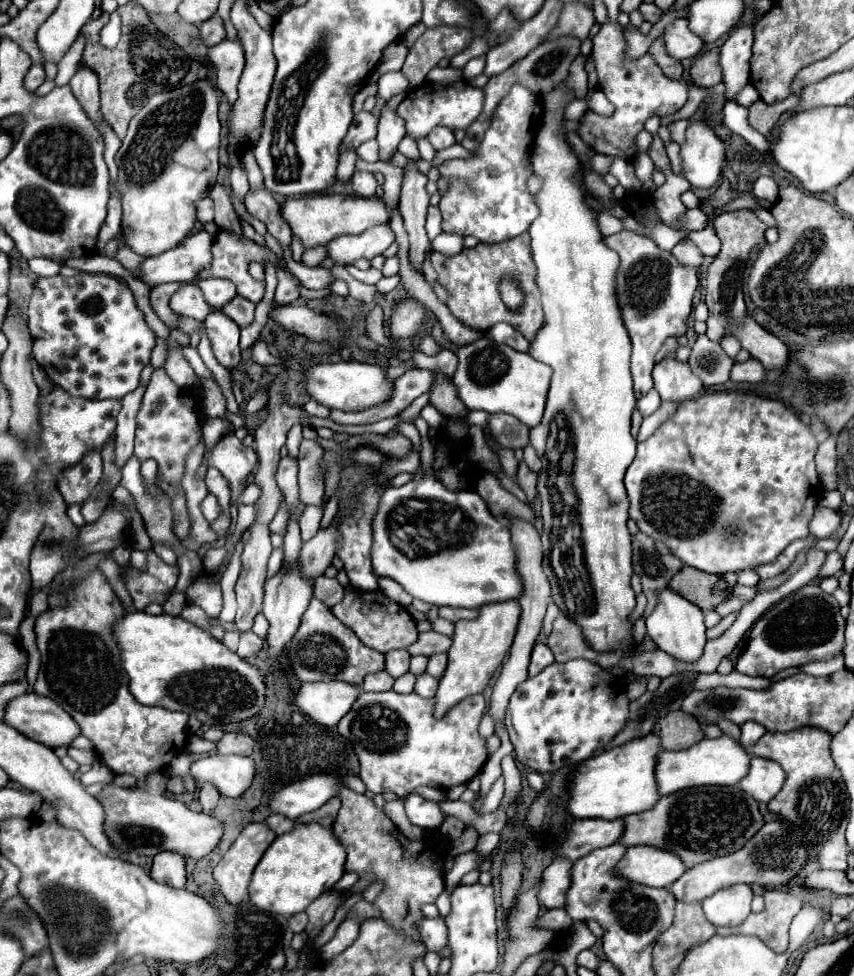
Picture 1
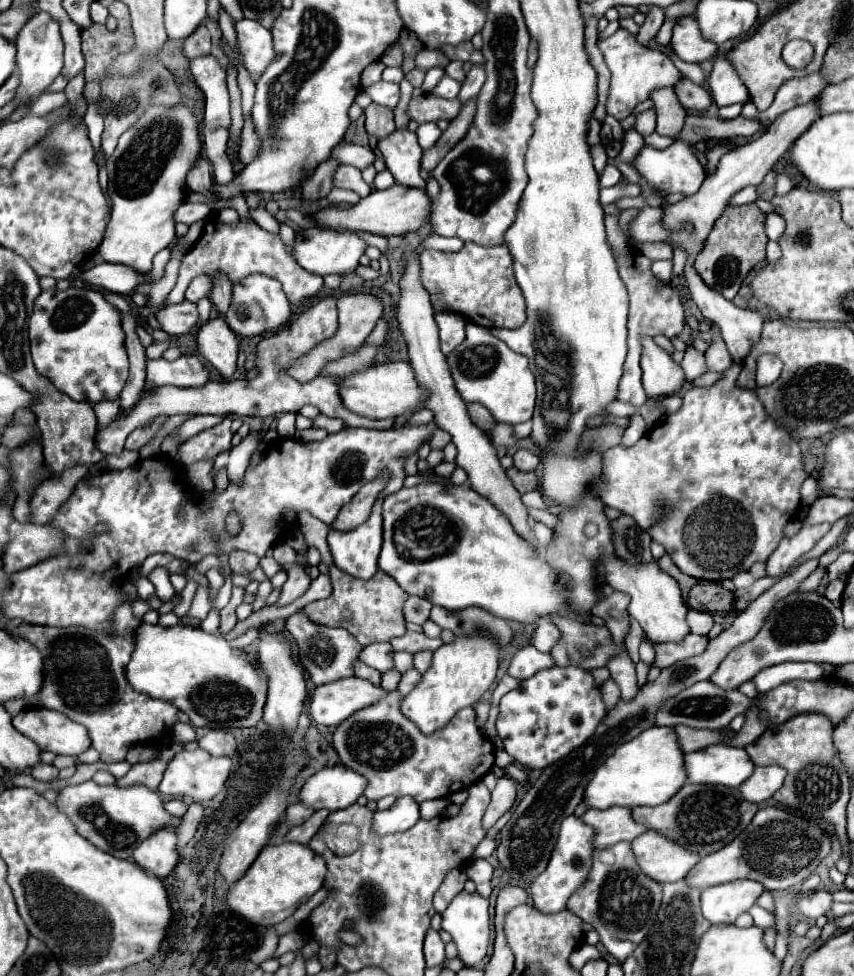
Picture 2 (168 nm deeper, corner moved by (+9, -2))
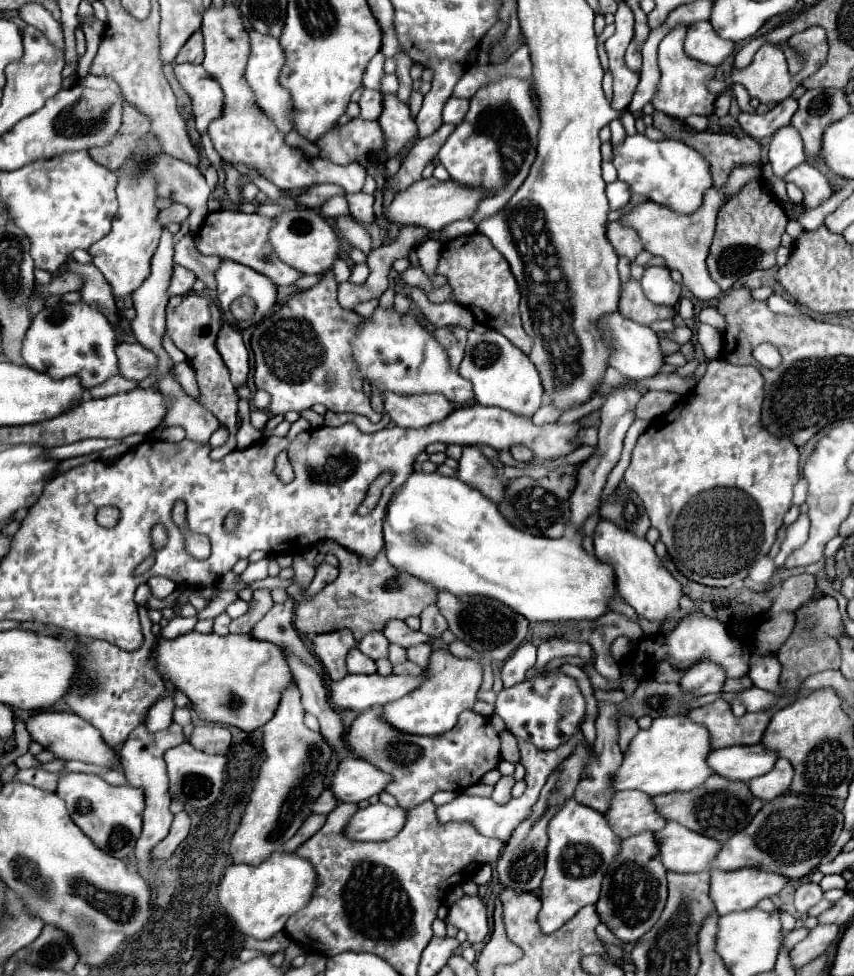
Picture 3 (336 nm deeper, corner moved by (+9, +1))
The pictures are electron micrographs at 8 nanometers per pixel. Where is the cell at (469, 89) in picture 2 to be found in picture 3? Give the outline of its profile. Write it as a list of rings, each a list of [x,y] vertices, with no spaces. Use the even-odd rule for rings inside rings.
[[[450,97],[444,105],[444,113],[442,113],[442,121],[444,123],[454,123],[458,125],[466,113],[468,113],[468,105],[470,101],[468,99],[456,99],[456,97]]]

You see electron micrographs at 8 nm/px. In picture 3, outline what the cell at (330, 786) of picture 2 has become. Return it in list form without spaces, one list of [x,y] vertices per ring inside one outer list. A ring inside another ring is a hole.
[[[346,757],[338,763],[328,787],[340,803],[360,803],[382,793],[388,781],[390,777],[374,765],[356,757]]]

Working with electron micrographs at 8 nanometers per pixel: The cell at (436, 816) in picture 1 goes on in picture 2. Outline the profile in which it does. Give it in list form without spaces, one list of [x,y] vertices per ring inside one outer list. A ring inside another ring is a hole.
[[[410,796],[398,798],[388,810],[376,810],[372,818],[372,828],[378,836],[398,834],[410,830],[420,818],[418,804]]]

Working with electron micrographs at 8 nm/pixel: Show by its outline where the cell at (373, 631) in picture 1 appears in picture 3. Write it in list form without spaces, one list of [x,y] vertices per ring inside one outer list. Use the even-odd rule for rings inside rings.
[[[330,539],[318,541],[316,549],[320,553],[336,555],[340,561],[340,573],[338,579],[326,585],[318,595],[296,603],[294,627],[304,635],[328,633],[346,627],[354,633],[356,641],[360,641],[368,631],[382,631],[390,619],[404,621],[410,615],[420,615],[426,605],[436,603],[436,591],[428,587],[428,583],[422,583],[410,575],[402,575],[398,569],[394,569],[386,561],[384,551],[376,557],[374,563],[366,563]]]

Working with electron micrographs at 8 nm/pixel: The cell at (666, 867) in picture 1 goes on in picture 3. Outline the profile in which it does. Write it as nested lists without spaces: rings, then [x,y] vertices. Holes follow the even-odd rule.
[[[674,821],[666,823],[666,827],[654,837],[658,839],[656,845],[662,865],[676,873],[698,873],[708,869],[720,847],[720,843],[714,843]]]

